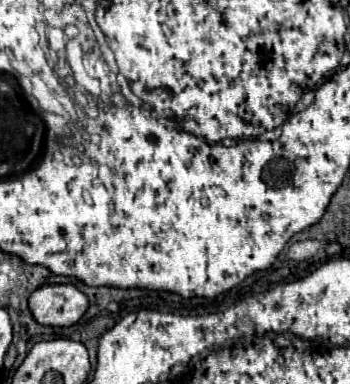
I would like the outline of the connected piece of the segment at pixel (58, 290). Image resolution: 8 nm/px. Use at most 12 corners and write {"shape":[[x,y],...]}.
{"shape":[[44,285],[30,299],[40,325],[70,327],[88,309],[74,285]]}

